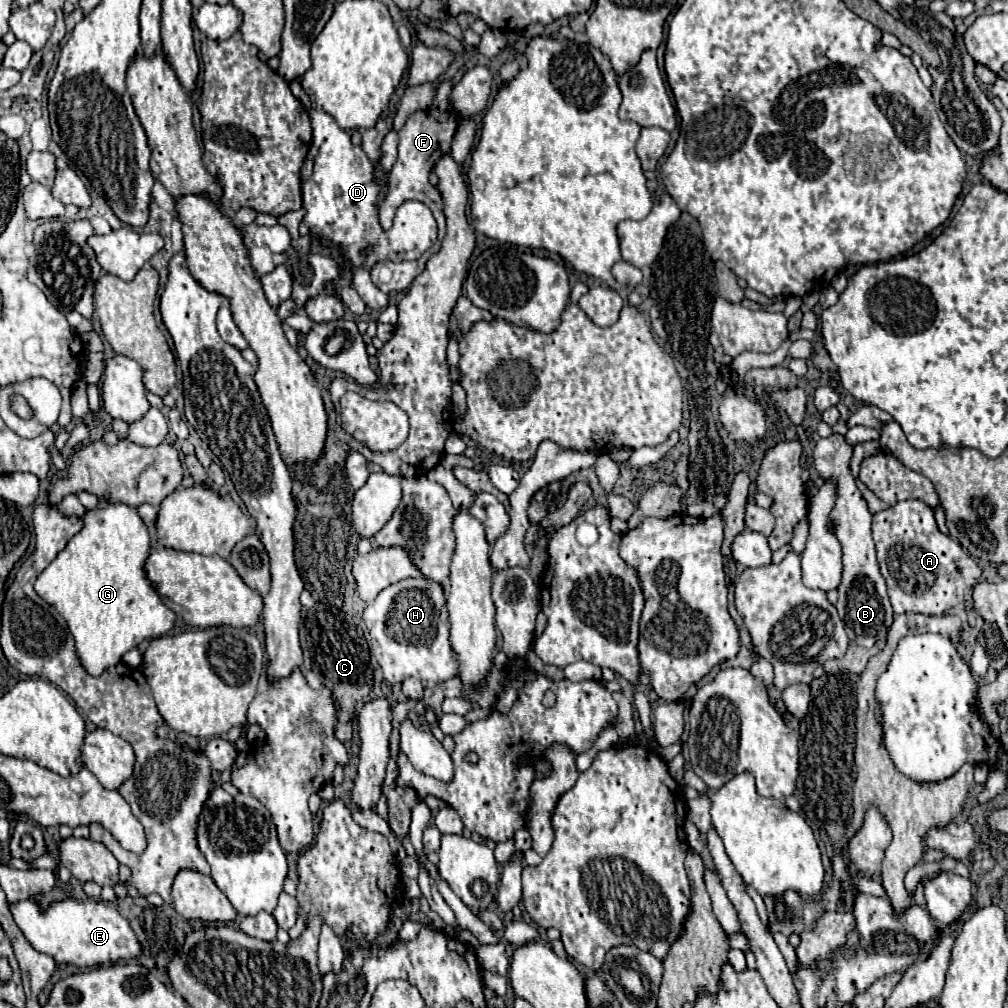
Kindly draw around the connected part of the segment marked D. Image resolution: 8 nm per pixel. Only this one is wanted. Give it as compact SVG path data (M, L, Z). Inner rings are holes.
M310 110L310 120L312 120L312 138L314 140L320 140L322 144L320 144L320 150L318 150L318 156L314 158L314 174L312 174L312 178L308 180L308 182L304 182L302 184L302 194L304 194L304 206L306 206L306 216L304 216L304 224L310 228L310 232L312 234L316 234L316 236L320 236L324 242L330 242L330 244L334 244L336 248L340 248L342 252L344 252L344 256L346 256L346 260L350 262L350 268L352 270L356 270L356 268L360 268L360 266L364 266L366 270L372 270L372 266L376 264L376 262L384 262L384 260L392 260L392 262L400 262L402 260L402 254L400 252L396 252L396 248L400 248L400 246L394 246L394 242L388 242L388 238L384 236L384 230L380 228L380 224L378 224L378 198L380 198L380 184L378 184L378 178L374 176L374 164L368 160L368 156L366 156L366 152L362 150L362 146L354 146L352 142L350 142L350 134L346 132L346 130L342 130L342 128L338 128L338 124L332 120L332 116L328 116L326 112L318 112L318 110ZM368 244L372 244L374 248L372 248L372 254L370 256L362 256L362 248L364 246L368 246Z

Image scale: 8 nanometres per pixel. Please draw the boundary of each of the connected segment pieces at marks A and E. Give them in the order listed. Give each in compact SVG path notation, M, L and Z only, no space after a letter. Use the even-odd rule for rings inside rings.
M906 500L898 502L896 506L876 512L872 516L872 538L878 552L878 564L880 572L888 584L888 596L890 604L894 608L894 614L904 612L918 612L918 614L930 614L930 616L942 616L950 608L964 602L964 596L972 592L974 584L980 578L980 568L972 560L972 556L960 546L956 538L950 538L948 534L942 534L936 526L934 512L928 504L922 500Z
M20 900L8 904L16 926L24 938L32 944L34 950L52 956L58 964L72 964L78 968L92 968L104 962L128 960L142 954L140 942L134 936L128 920L118 914L112 904L96 900L56 900L48 906L42 906L36 900Z

